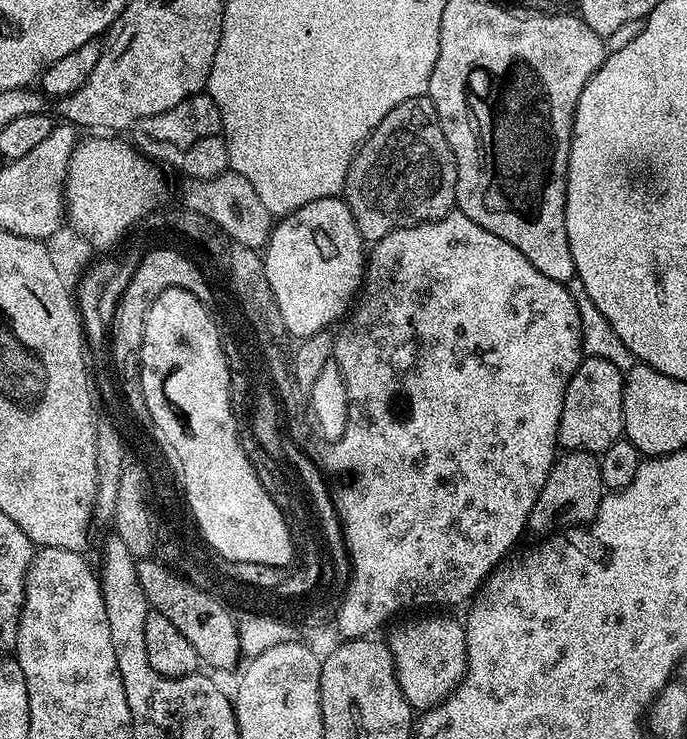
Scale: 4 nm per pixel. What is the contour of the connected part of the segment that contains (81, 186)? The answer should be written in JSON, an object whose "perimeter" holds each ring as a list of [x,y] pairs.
{"perimeter":[[[108,134],[89,136],[92,136],[89,140],[81,139],[77,143],[68,162],[67,174],[72,180],[69,197],[64,202],[72,201],[72,208],[66,212],[66,220],[91,244],[108,244],[154,202],[154,196],[162,185],[161,173],[136,160],[120,138],[111,140]]]}

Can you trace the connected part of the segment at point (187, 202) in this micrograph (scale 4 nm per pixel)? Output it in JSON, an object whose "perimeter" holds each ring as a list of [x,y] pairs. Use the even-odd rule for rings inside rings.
{"perimeter":[[[229,170],[209,180],[188,178],[183,183],[184,185],[178,188],[178,195],[183,200],[185,209],[208,217],[229,238],[237,240],[242,246],[263,250],[268,245],[274,218],[266,210],[266,206],[262,206],[262,198],[254,194],[254,186],[250,186],[250,182],[242,178],[242,174]]]}

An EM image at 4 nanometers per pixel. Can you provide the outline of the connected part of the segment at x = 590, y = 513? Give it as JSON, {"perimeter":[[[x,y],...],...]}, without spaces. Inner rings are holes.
{"perimeter":[[[565,451],[552,465],[546,478],[546,486],[542,486],[542,494],[538,494],[538,502],[528,519],[528,528],[531,531],[544,532],[540,534],[556,534],[561,530],[587,526],[596,517],[596,511],[605,494],[599,459],[590,452]]]}

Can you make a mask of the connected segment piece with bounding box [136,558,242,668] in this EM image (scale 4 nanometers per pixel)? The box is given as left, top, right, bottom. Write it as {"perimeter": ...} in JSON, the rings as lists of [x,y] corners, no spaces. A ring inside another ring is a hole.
{"perimeter":[[[137,559],[136,569],[138,582],[142,582],[142,594],[146,594],[151,611],[166,614],[166,618],[170,618],[170,622],[178,626],[178,632],[185,635],[186,642],[194,646],[196,655],[205,665],[209,664],[212,668],[232,668],[236,663],[241,663],[238,624],[237,621],[232,621],[233,613],[221,601],[203,591],[189,588],[188,584],[179,580],[176,572],[159,559]]]}

